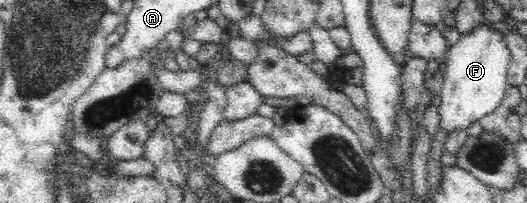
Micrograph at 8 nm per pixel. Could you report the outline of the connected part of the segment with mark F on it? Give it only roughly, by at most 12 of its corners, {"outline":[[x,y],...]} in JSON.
{"outline":[[479,22],[447,51],[440,130],[501,103],[510,49]]}

